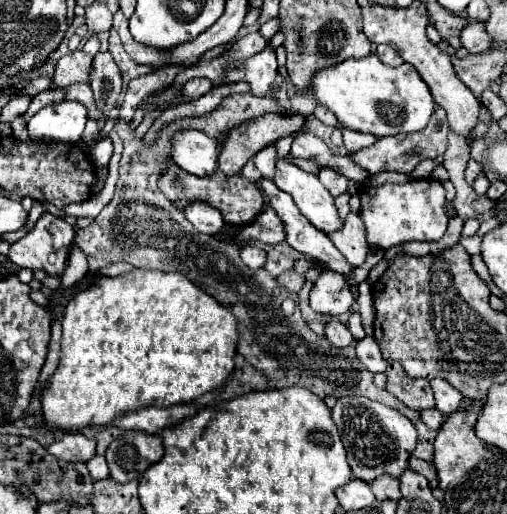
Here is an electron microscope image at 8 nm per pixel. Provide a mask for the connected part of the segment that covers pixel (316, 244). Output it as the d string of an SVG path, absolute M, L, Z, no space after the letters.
M260 180L258 188L268 196L270 206L282 218L286 226L286 242L294 250L308 254L318 262L326 262L334 272L348 274L352 270L352 266L344 260L328 236L322 234L322 230L314 230L314 226L310 226L310 222L300 214L290 194L282 192L272 180Z

